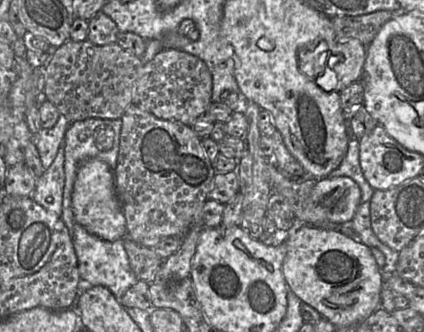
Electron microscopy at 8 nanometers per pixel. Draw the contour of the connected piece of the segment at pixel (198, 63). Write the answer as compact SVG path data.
M163 49L143 65L141 76L134 85L132 104L157 118L192 126L208 110L212 85L212 74L199 57L181 49Z

